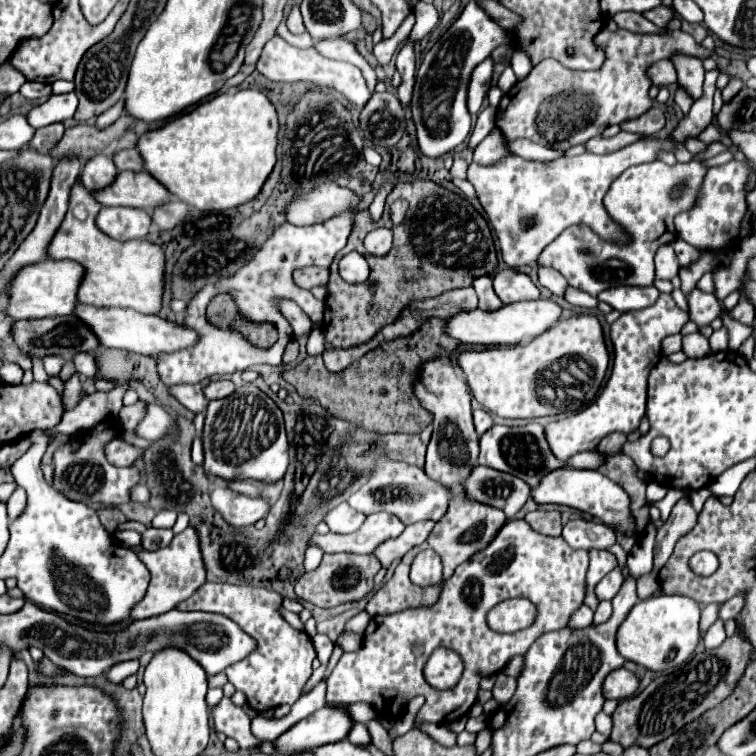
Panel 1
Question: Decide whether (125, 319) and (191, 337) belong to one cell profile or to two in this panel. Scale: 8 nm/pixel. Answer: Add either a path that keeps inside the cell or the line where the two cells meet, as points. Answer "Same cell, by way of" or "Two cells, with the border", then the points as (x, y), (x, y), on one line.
Same cell, by way of (157, 336)

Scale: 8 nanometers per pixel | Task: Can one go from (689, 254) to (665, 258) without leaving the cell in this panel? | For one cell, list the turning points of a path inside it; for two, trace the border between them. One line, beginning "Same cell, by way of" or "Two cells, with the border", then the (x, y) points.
Two cells, with the border (672, 245), (673, 251), (676, 253), (677, 261), (681, 269)

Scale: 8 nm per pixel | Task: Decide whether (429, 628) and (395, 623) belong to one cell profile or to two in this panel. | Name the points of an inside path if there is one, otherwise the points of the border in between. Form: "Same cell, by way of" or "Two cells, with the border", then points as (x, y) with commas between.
Same cell, by way of (418, 627), (400, 630)

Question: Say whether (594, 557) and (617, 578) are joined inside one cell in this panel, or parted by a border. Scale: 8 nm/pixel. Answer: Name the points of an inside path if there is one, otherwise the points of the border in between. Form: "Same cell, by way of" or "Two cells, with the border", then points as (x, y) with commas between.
Two cells, with the border (599, 601), (594, 594), (596, 584), (618, 567)

